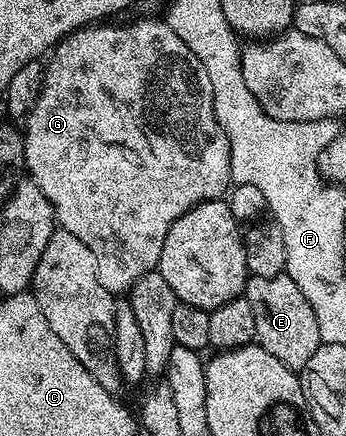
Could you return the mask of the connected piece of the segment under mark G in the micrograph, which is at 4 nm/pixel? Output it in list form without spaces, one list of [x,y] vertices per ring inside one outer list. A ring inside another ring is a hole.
[[[164,19],[137,20],[134,24],[113,23],[117,22],[86,26],[73,35],[65,37],[56,48],[52,49],[48,57],[49,64],[47,60],[47,67],[43,72],[41,93],[23,124],[25,143],[23,168],[28,179],[33,180],[35,186],[48,198],[56,223],[64,231],[75,234],[75,238],[79,238],[79,242],[83,242],[83,246],[91,250],[103,290],[114,294],[125,294],[133,287],[136,280],[143,278],[143,274],[157,268],[163,250],[163,238],[167,238],[167,230],[178,218],[187,214],[187,210],[191,210],[196,204],[201,204],[205,200],[220,200],[230,191],[231,158],[229,139],[225,137],[225,132],[215,118],[211,82],[207,82],[207,70],[203,70],[199,58],[195,58],[187,42],[183,42],[183,38],[179,38],[179,34],[175,34],[175,30],[171,30],[171,26]]]

